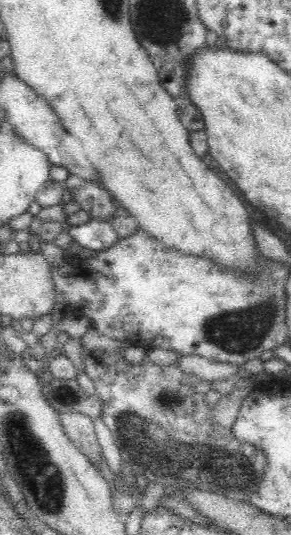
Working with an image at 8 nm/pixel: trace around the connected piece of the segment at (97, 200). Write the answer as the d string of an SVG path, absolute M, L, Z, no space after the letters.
M69 174L63 186L80 205L80 209L90 213L91 220L110 221L113 218L117 203L100 183L81 180Z

